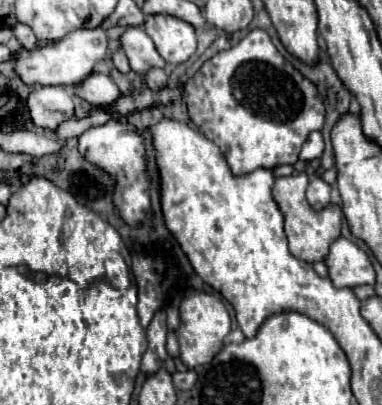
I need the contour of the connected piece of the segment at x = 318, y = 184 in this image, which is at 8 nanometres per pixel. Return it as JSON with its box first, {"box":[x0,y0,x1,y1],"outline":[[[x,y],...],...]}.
{"box":[306,175,332,211],"outline":[[[314,175],[310,179],[306,199],[308,203],[312,203],[312,207],[316,207],[316,211],[320,211],[320,207],[326,207],[330,203],[330,191],[332,187],[320,175]]]}

